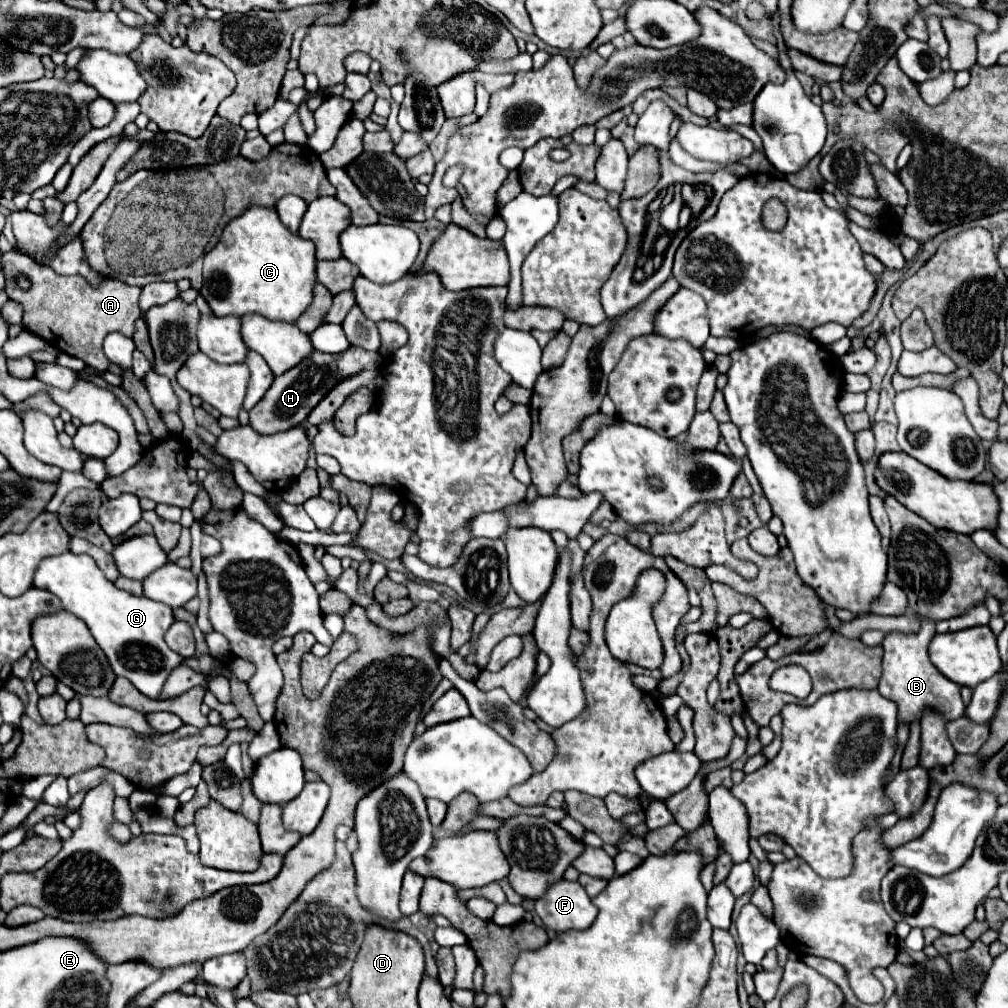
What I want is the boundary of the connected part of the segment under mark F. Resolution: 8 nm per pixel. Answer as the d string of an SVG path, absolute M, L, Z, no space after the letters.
M565 879L551 885L549 891L535 901L535 913L541 917L547 929L557 933L587 929L597 917L597 909L585 889L579 883Z

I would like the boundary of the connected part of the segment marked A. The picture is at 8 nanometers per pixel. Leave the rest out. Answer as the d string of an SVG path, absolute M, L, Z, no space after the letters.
M15 249L3 253L3 273L7 279L5 293L23 305L25 329L43 337L59 351L83 359L97 371L107 371L111 365L103 353L105 335L121 331L131 337L135 321L143 315L137 303L141 289L119 279L107 279L103 285L91 287L81 275L61 277Z

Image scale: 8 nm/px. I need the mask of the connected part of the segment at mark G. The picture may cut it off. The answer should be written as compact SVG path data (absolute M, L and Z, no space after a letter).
M71 551L43 559L37 567L33 585L55 593L61 599L65 611L77 615L87 623L91 635L105 651L117 675L127 677L143 695L159 699L167 677L183 661L183 657L171 651L163 639L165 631L175 621L171 607L151 601L143 595L137 597L117 589L111 581L105 579L93 557L73 555Z

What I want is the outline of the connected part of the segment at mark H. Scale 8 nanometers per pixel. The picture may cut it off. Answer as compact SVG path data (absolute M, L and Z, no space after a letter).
M351 347L345 353L337 355L313 351L311 357L303 359L297 367L275 377L265 397L249 411L249 423L259 435L273 435L297 427L307 419L311 409L331 391L331 387L335 387L339 381L343 381L353 373L359 373L363 369L375 369L377 365L379 365L379 353L365 351L361 347Z

